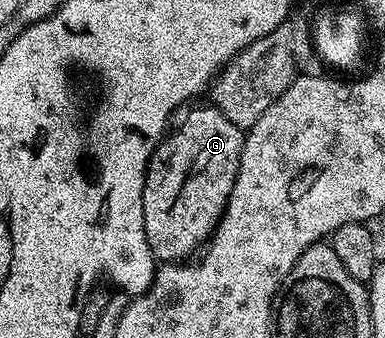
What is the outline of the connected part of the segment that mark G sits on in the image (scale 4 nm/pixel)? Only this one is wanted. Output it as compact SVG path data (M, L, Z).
M206 106L195 108L177 128L174 126L166 134L153 150L149 168L145 170L143 229L147 233L147 245L151 245L151 253L157 261L185 261L198 249L204 248L225 212L229 194L235 185L241 151L245 147L245 135L218 107Z

